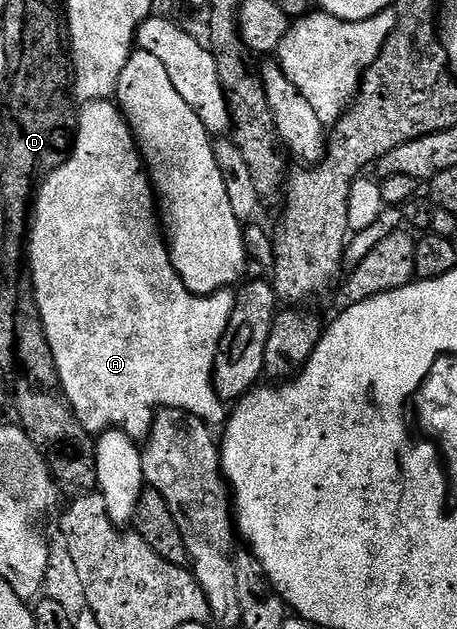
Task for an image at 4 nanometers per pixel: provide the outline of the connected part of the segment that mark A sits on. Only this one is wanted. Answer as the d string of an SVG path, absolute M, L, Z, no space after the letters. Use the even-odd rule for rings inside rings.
M95 100L94 103L85 104L79 109L78 127L74 132L74 143L71 145L68 159L57 164L41 184L44 185L41 188L39 185L38 195L34 200L34 215L30 220L26 267L32 273L32 291L40 311L40 321L50 342L50 350L54 354L54 366L58 370L60 389L64 391L64 399L68 401L68 407L74 413L75 423L79 427L81 424L86 431L93 434L106 432L110 428L119 428L135 442L143 441L147 437L152 428L152 417L161 408L186 410L202 418L210 426L223 425L226 420L226 408L214 390L212 374L216 366L216 355L220 349L220 339L226 334L226 326L230 322L232 311L236 308L236 292L225 290L209 296L195 296L174 270L172 260L168 257L168 245L162 231L162 221L158 215L158 201L152 182L148 178L148 170L144 167L144 159L136 148L136 139L133 138L124 115L112 100Z

